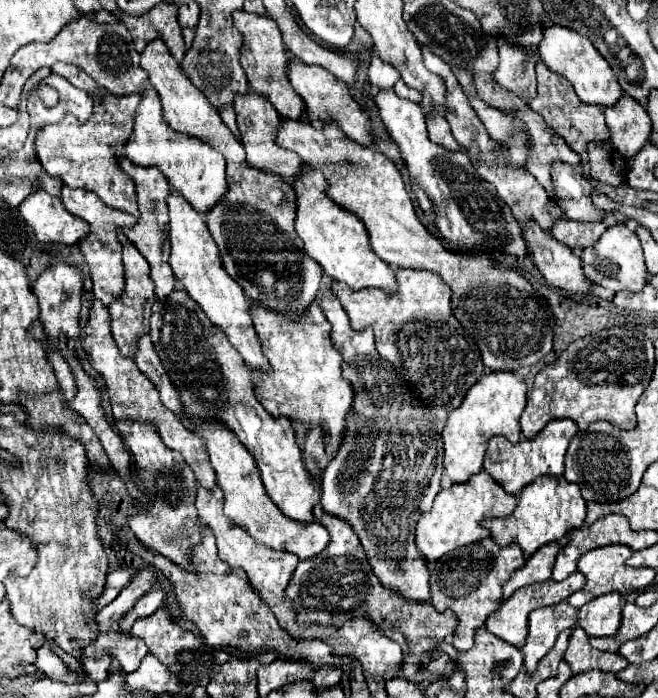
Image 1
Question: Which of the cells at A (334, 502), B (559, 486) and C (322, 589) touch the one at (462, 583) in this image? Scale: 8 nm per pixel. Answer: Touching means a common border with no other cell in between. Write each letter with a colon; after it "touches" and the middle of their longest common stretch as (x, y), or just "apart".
A: touches (429, 583)
B: touches (508, 545)
C: touches (445, 611)

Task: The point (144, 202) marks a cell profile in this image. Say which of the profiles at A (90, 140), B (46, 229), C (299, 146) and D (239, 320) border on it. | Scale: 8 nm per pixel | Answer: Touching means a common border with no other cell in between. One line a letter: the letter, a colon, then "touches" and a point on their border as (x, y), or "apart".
A: touches (131, 178)
B: apart
C: apart
D: touches (168, 239)

